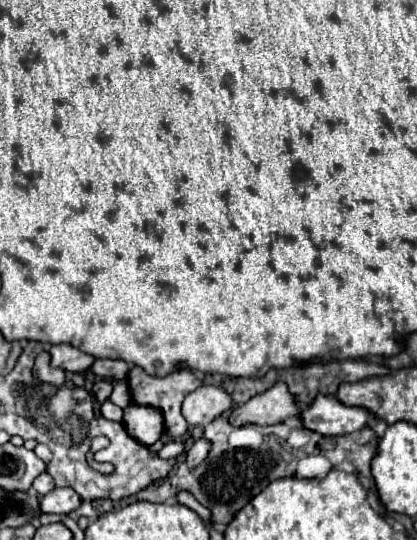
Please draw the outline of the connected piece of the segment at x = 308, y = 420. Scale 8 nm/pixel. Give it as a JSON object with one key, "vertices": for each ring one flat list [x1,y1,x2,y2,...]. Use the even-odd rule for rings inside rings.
{"vertices":[[318,395,310,407,302,411,304,427,320,435,344,435,376,425,376,417,364,407,348,407,336,397]]}

